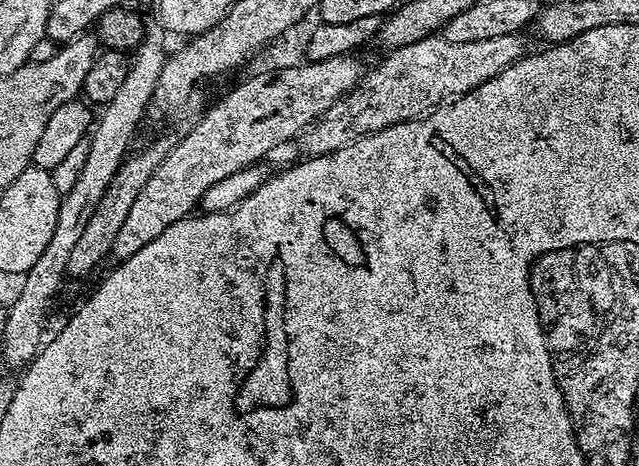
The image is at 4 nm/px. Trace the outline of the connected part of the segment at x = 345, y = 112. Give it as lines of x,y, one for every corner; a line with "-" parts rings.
517,33
506,37
489,37
487,41
455,43
454,41
446,41
439,34
435,34
422,41
414,41
414,45
391,48
385,54
387,56
376,67
370,67
365,72
354,90
336,101
311,127
301,132
298,139
302,151
300,153
306,157
314,157
336,152
362,136
372,132
380,132
382,129
402,121
418,119
421,115
426,115
434,108
439,107
440,104
478,89
478,85
498,77
498,73
502,73
502,69
506,69
510,65
514,65
514,61
524,58
526,54
524,37
523,34

